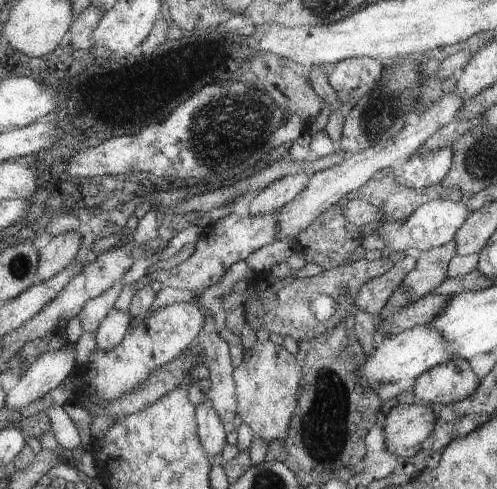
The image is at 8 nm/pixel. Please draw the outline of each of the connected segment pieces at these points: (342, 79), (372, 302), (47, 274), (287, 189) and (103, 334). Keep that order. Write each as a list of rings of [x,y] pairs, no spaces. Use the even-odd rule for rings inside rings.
[[[350,57],[336,63],[328,82],[336,92],[350,92],[362,84],[377,82],[381,78],[384,64],[372,57]]]
[[[401,255],[395,260],[394,266],[384,274],[374,277],[364,284],[357,295],[357,305],[361,310],[378,314],[390,295],[400,286],[400,283],[417,264],[417,259],[410,255]]]
[[[54,233],[46,246],[38,251],[37,273],[42,281],[47,281],[64,268],[75,262],[76,254],[82,250],[82,234]]]
[[[305,172],[291,174],[265,186],[251,201],[249,214],[252,217],[267,215],[281,209],[309,183],[310,175]]]
[[[116,308],[112,309],[96,331],[97,350],[102,352],[114,350],[127,337],[131,320],[128,312],[120,312]]]

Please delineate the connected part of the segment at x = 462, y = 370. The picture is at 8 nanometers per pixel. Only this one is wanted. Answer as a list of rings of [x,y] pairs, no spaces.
[[[458,357],[415,378],[412,390],[418,400],[439,407],[471,397],[479,390],[481,380],[470,362]]]

